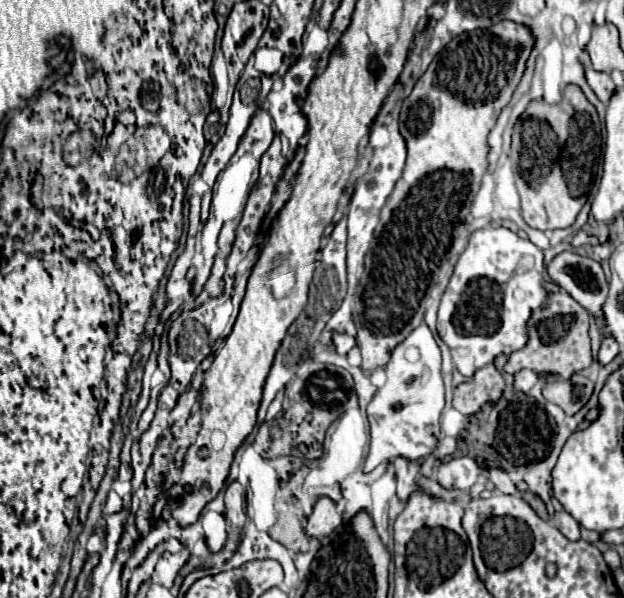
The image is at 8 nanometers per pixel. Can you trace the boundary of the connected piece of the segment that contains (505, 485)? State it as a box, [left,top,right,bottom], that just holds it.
[483,468,516,494]

